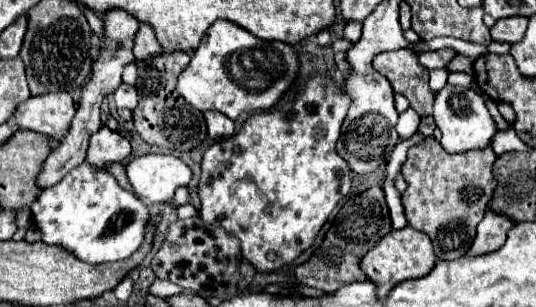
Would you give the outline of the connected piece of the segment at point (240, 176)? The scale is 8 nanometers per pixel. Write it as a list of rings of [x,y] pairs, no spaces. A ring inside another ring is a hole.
[[[324,74],[312,76],[312,80],[296,92],[292,102],[250,116],[238,134],[214,142],[204,152],[198,184],[198,196],[202,202],[200,218],[208,224],[222,226],[228,234],[236,236],[240,240],[242,256],[258,272],[280,270],[282,266],[296,260],[304,250],[308,250],[326,224],[334,206],[350,192],[350,166],[336,154],[334,148],[348,106],[350,98],[342,88],[336,88],[334,82]]]

